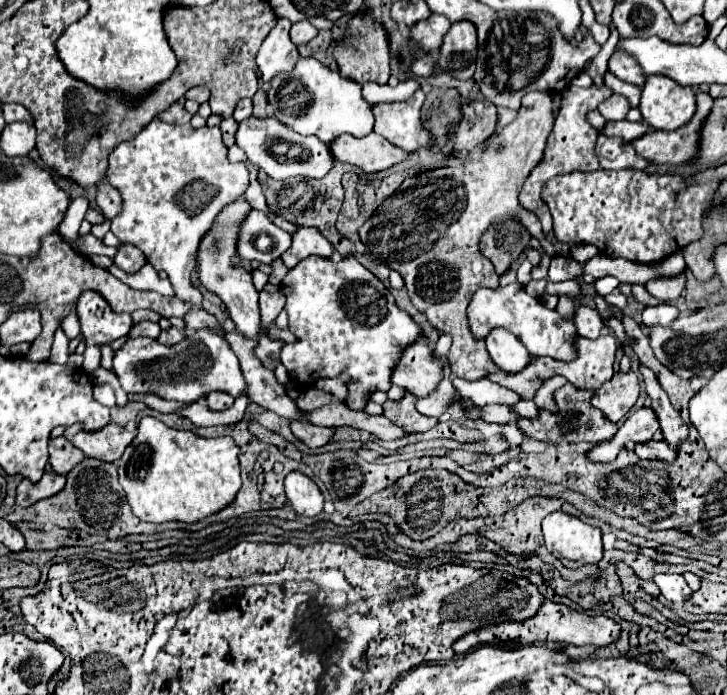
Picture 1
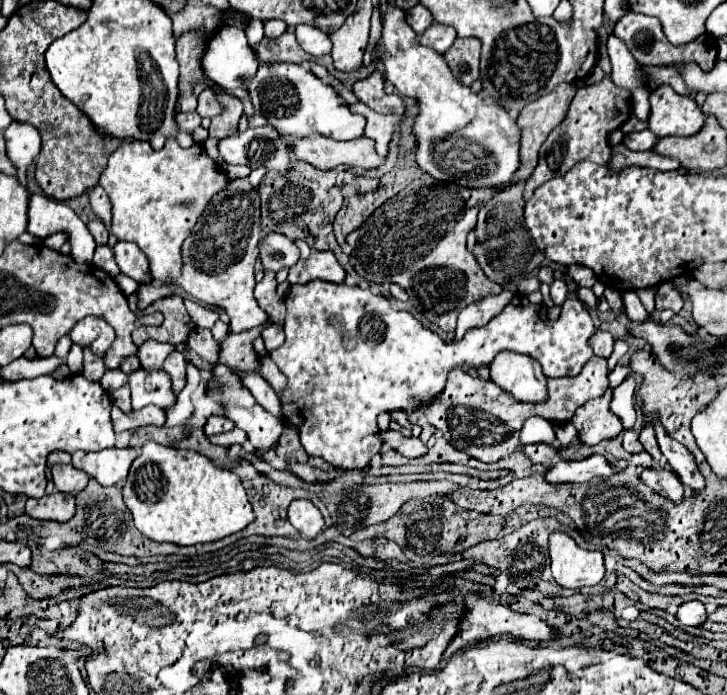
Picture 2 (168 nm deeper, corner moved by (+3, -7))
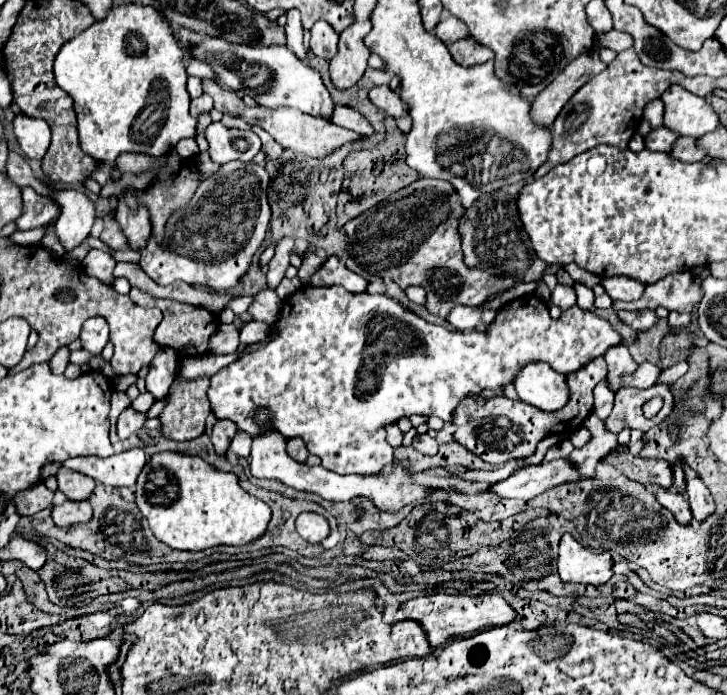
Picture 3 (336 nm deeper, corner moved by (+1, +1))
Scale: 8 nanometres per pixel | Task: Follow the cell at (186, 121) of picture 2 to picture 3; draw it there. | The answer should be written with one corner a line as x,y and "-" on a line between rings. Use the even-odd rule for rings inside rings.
200,95
198,99
192,99
192,105
190,105
190,113
192,117
198,117
200,113
208,113
212,111
212,97
210,95

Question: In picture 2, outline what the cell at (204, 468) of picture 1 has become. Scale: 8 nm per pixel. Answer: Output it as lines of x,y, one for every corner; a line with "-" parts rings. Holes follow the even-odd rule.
146,441
142,445
142,453
134,459
130,467
130,473
122,487
122,495
124,495
126,507
132,513
134,525
138,527
140,533
144,533
154,541
170,541
176,545
196,545
196,543
218,541
230,533
244,529
254,519
252,505
248,503
246,491
240,479
232,471
216,467
212,459
208,459
198,451
166,447
156,441

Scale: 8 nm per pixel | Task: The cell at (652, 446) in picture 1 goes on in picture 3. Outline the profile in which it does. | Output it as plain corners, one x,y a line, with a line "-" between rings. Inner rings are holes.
658,489
656,491
656,499
664,509
668,509
674,515
674,519
678,523
682,523
682,525
690,525
692,523
692,511
690,511
690,505
688,505
684,495
668,493
668,489

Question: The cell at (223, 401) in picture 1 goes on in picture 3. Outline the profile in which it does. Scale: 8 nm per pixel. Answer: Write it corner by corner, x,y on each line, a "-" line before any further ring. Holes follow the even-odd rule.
216,421
210,439
218,455
226,455
234,435
236,435
236,425
232,425
232,421

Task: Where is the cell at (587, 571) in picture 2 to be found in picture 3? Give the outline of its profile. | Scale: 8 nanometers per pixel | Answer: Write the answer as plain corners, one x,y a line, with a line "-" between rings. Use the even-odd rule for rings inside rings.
564,535
560,541
558,575
564,583
604,585
612,577
610,553
594,553
582,547
572,535

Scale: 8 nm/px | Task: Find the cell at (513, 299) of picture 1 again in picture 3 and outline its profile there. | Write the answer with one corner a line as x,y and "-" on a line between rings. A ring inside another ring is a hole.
306,285
304,289
298,289
292,297
288,297
284,301
284,313
282,317
278,319
278,325
276,325
276,331
274,331
274,337
268,345
264,345
260,351
252,351
252,353
244,353
236,363
220,369
216,375
212,375
210,379
210,387
208,387
208,399
210,399
210,409
212,413
216,415
216,419
230,419
238,425
238,431
244,431
248,433
250,437
256,437
264,431
262,425
258,425
254,421
254,413
256,409
268,409
272,413
272,429
276,429
284,439
294,439
294,437
302,437
304,443
306,443
306,449
312,453
312,455
318,455
322,459
322,467
328,469
328,471
334,471
334,473
360,473
360,475
374,475
374,473
380,473
382,467
386,463
392,461
392,447
386,443
386,425
390,423
396,423
398,419
402,417
410,417
414,413
418,415
436,415
440,417
442,421
450,423
452,417
454,417
454,409
458,407
460,401
464,401
466,397
478,397
484,389
490,389
492,393
502,393
502,389
506,385
510,385
514,381
514,375
526,367
528,363
536,363
536,361
544,361
548,363
554,371
558,373
572,373
572,371
578,371
580,367
584,367
586,363
590,363
592,359
596,357
602,357
606,355
606,351
610,347
616,347
622,343
622,335
616,333
612,329
612,325
606,321
606,319
600,319
596,317
592,311
582,311
578,305
570,307
568,311
564,311
558,319
550,319
548,315
548,305
538,299
536,295
526,295
526,297
518,297
510,303
506,303
500,311
498,311
498,317
496,321
486,327
486,331
470,331
470,333
460,333
460,331
449,331
445,327
435,325
432,323
426,323
424,319
420,319
416,313
404,309
400,303
392,301
388,295
372,295
372,293
348,293
344,291
340,285
330,285
330,287
312,287
312,285

